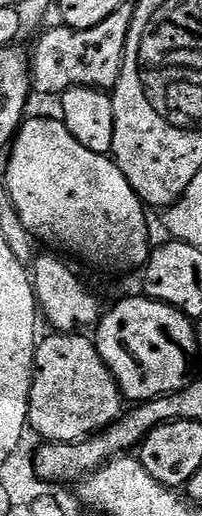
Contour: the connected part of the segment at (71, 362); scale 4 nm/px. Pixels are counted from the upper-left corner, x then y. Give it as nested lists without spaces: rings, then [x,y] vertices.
[[[54,332],[51,335],[51,338],[43,337],[34,351],[34,383],[30,389],[30,417],[28,419],[28,426],[31,431],[35,430],[42,437],[42,440],[46,442],[80,442],[84,438],[89,438],[91,434],[99,434],[100,431],[106,430],[113,422],[117,422],[122,417],[124,413],[122,389],[119,388],[112,376],[108,364],[100,356],[93,337],[85,338],[85,333],[82,332]]]

